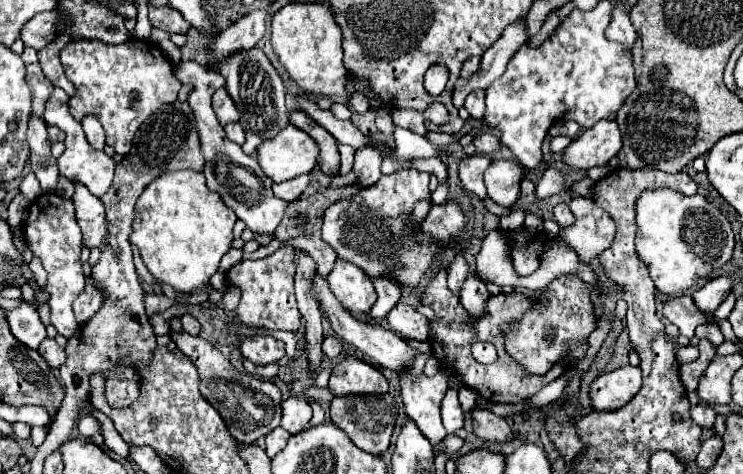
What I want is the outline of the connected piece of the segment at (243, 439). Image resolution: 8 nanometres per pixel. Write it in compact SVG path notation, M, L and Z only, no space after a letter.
M178 331L172 333L172 341L176 343L178 351L182 351L186 357L190 357L190 361L194 361L200 375L200 395L206 397L206 401L210 401L210 405L220 413L230 435L240 445L252 445L258 437L264 437L280 425L282 393L272 381L240 373L212 343L202 337Z

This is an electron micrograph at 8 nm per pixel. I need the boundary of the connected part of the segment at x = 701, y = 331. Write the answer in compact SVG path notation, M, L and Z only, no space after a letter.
M708 321L708 323L698 325L696 337L698 337L698 339L708 339L708 341L714 343L714 345L720 345L720 343L724 341L724 335L722 335L720 327L716 325L716 321Z

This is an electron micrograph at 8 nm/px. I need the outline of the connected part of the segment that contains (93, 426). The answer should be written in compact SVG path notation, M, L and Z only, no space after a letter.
M90 415L80 417L77 422L77 427L80 433L87 438L90 438L95 433L100 433L100 423Z

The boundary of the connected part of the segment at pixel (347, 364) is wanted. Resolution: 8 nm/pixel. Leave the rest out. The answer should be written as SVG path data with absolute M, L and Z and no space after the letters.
M346 357L338 365L334 365L328 387L334 395L386 393L388 391L388 381L370 363L366 363L358 357Z

